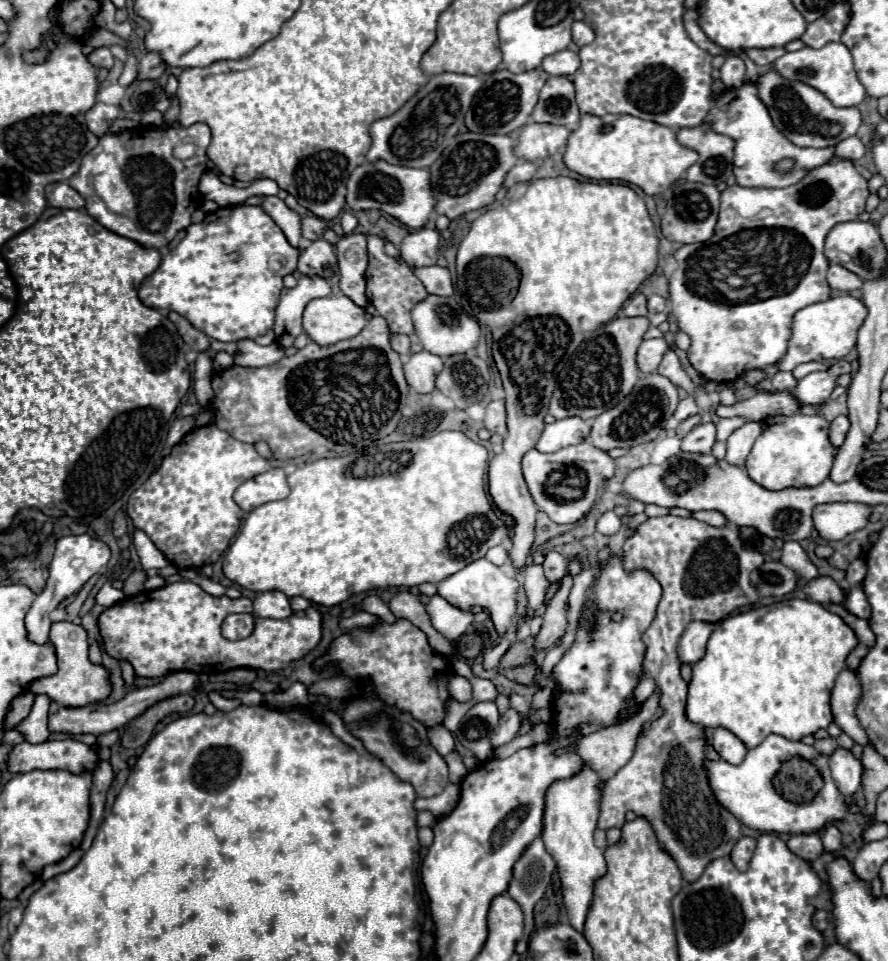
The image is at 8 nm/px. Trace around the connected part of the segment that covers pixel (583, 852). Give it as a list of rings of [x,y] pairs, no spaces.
[[[582,763],[580,771],[568,779],[558,779],[546,789],[544,797],[544,819],[542,819],[542,841],[548,853],[554,857],[560,881],[564,907],[568,909],[570,925],[582,933],[588,907],[592,903],[592,887],[598,877],[606,873],[606,861],[602,849],[594,843],[594,831],[600,817],[600,777],[588,765]]]

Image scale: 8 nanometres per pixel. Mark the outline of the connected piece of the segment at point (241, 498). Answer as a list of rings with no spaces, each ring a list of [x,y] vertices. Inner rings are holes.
[[[268,469],[266,473],[260,473],[248,481],[244,481],[236,493],[234,501],[240,505],[240,509],[250,511],[264,503],[278,501],[290,495],[290,487],[286,483],[286,471],[284,469]]]

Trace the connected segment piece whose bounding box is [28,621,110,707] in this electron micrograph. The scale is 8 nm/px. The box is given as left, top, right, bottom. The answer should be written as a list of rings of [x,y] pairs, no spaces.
[[[52,623],[50,629],[50,643],[54,645],[56,659],[58,659],[58,671],[52,677],[42,677],[30,683],[30,691],[34,695],[46,693],[52,701],[60,701],[60,705],[68,707],[80,707],[88,703],[102,701],[110,695],[110,673],[108,669],[90,663],[88,659],[88,637],[82,625],[76,623]]]

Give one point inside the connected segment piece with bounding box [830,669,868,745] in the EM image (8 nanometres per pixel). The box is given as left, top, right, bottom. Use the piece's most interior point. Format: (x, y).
(846, 693)

